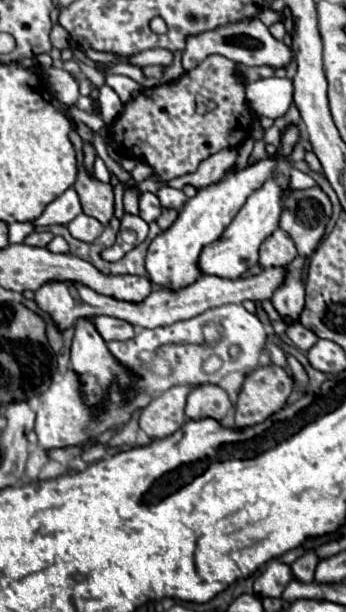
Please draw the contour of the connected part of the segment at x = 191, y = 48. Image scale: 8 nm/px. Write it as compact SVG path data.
M248 17L244 21L236 21L232 25L220 25L220 29L210 29L208 33L198 33L192 37L186 37L186 49L184 49L184 61L182 67L186 71L194 69L198 63L202 63L208 55L224 55L232 59L238 65L246 67L260 67L260 65L270 65L274 69L288 67L292 59L290 47L286 47L282 41L274 39L268 31L268 27L258 19L258 17Z

